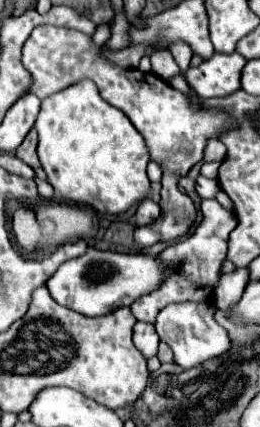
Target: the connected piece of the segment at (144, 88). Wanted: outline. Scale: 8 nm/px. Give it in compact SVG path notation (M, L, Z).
M37 26L29 40L23 46L23 64L33 76L33 92L39 98L45 98L53 92L59 92L73 82L79 80L93 80L99 88L99 94L111 106L123 110L139 134L145 138L147 148L151 152L151 160L159 162L163 168L163 190L161 190L161 216L157 222L137 228L135 242L143 248L157 244L161 240L177 240L185 236L195 218L199 208L195 202L177 188L177 180L185 176L197 162L203 160L203 150L211 138L219 138L223 132L237 128L237 120L223 110L211 110L205 104L199 108L191 106L191 96L171 88L155 74L145 74L141 70L125 70L105 62L101 58L101 46L95 46L91 36L57 28L57 26Z

